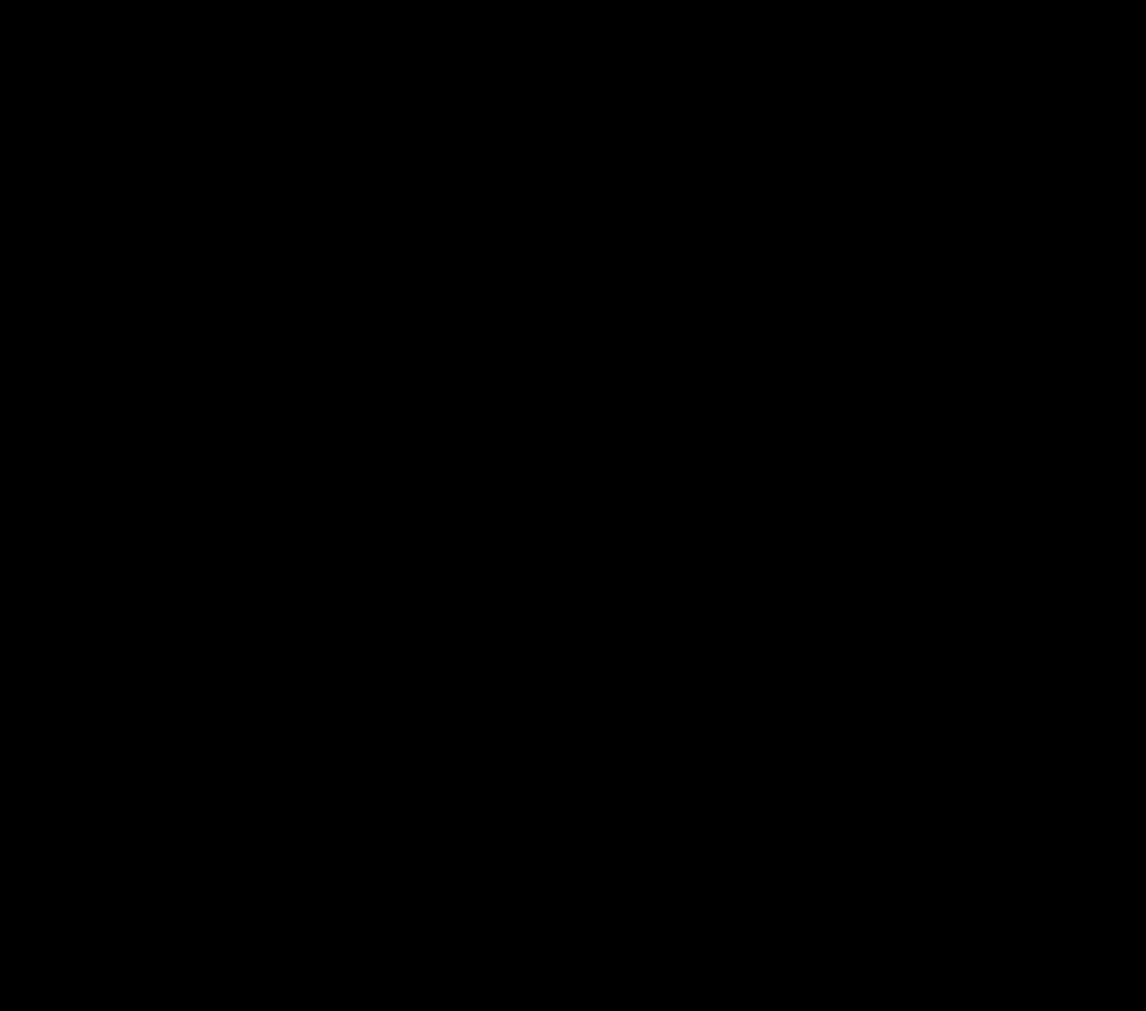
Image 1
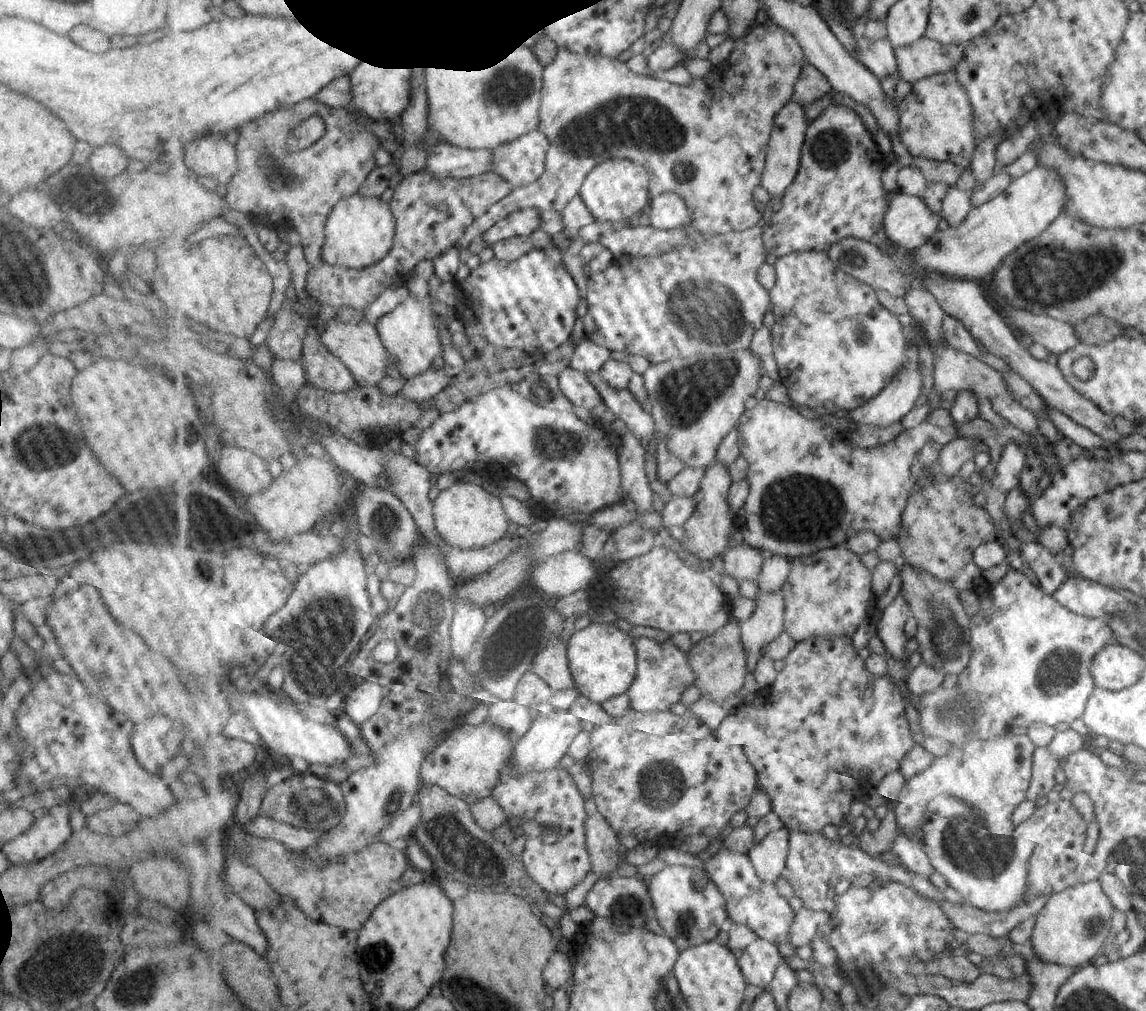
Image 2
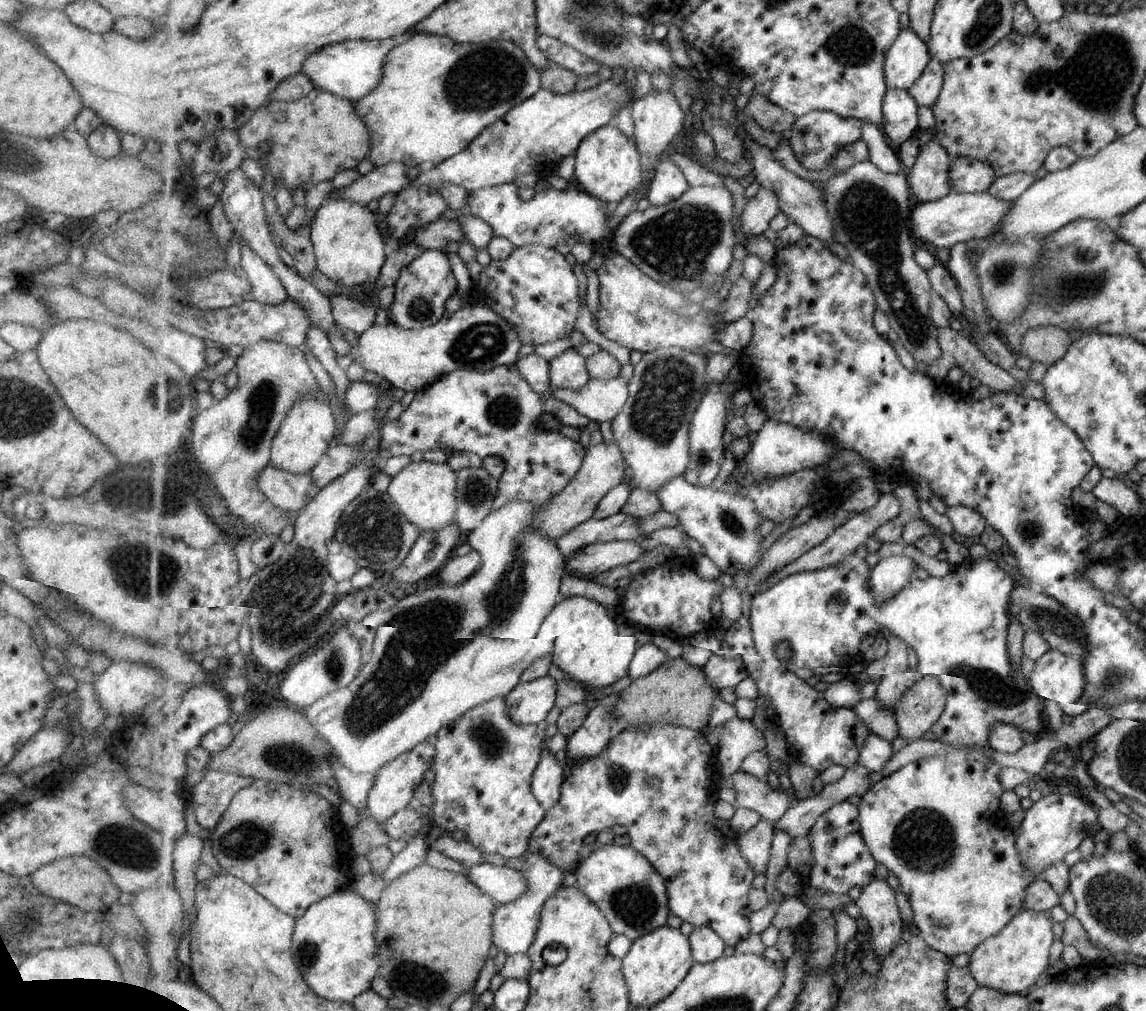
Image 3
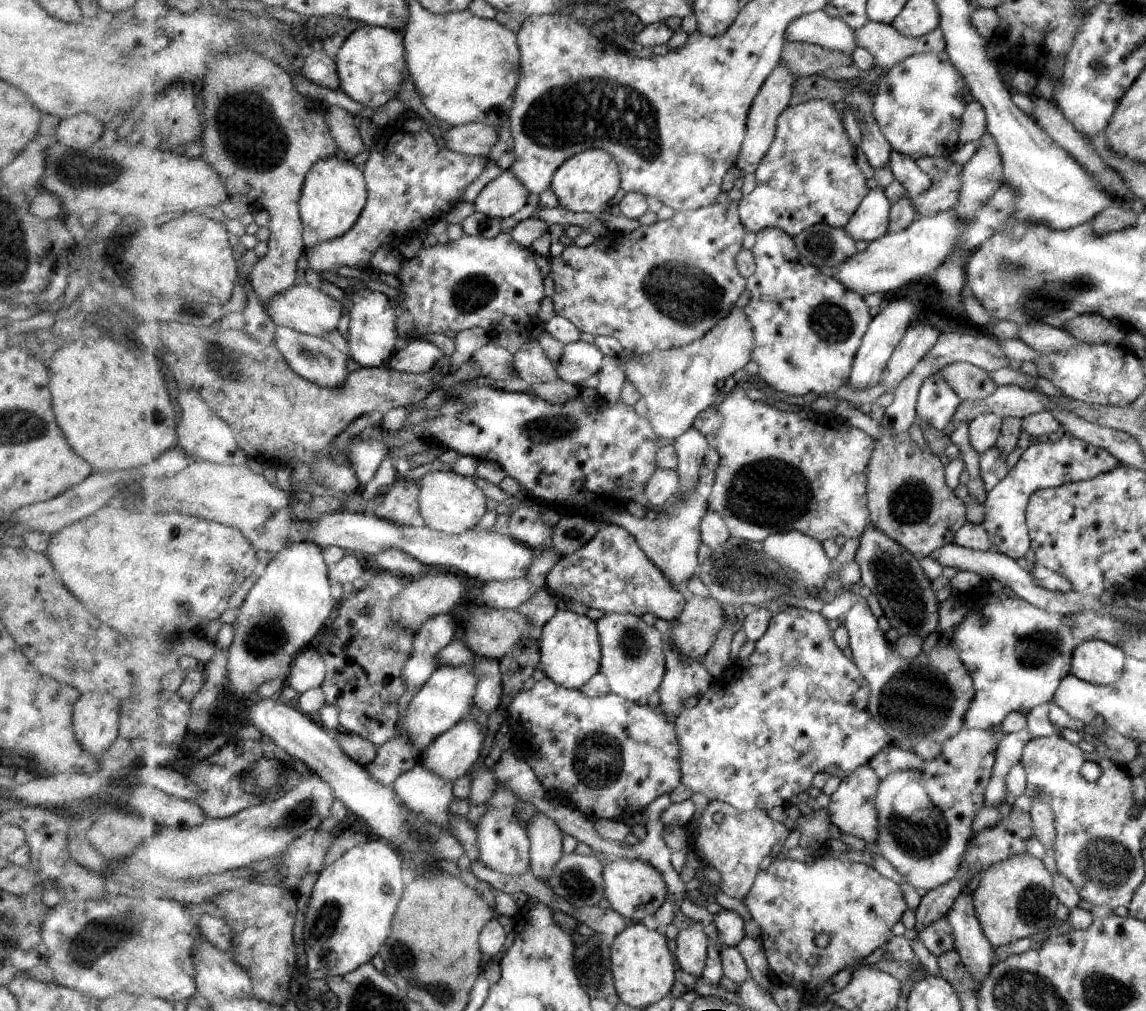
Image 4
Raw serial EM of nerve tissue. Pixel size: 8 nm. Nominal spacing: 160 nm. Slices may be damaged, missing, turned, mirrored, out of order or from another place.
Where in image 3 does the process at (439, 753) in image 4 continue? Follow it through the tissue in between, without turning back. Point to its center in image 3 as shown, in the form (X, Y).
(530, 704)

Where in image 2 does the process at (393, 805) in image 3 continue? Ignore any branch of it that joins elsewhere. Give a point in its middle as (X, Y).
(469, 763)

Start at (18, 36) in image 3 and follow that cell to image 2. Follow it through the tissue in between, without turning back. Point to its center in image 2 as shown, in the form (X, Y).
(8, 144)

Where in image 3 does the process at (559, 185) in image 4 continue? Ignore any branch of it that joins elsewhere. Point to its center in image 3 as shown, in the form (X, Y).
(608, 165)

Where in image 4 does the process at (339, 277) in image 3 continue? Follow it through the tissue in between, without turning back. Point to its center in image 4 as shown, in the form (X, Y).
(335, 195)

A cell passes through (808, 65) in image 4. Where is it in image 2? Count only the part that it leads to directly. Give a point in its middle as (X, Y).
(814, 84)

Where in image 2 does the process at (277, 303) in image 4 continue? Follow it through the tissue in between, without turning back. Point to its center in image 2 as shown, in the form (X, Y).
(359, 346)

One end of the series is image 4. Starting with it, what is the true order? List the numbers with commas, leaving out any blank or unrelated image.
4, 2, 3

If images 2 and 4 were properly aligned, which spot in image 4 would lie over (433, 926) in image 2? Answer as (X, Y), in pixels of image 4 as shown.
(367, 898)

